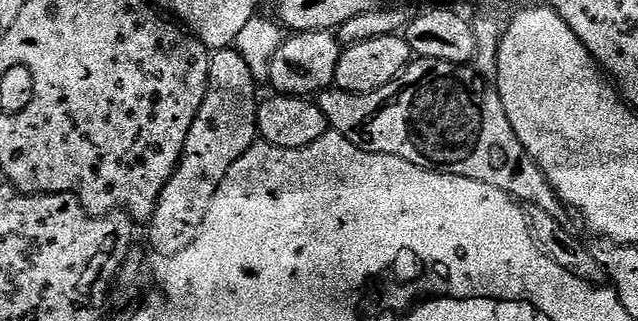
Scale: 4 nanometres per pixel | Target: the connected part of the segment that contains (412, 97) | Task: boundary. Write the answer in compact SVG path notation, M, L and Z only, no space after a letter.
M417 58L408 64L399 79L390 81L382 89L368 95L351 95L349 91L329 89L320 92L318 102L329 128L346 137L350 145L358 145L358 149L402 157L419 167L444 171L447 175L470 177L474 181L494 185L494 189L502 189L521 205L542 209L542 213L550 213L550 217L562 224L569 222L569 208L560 200L542 169L522 145L522 141L518 141L518 133L514 133L510 117L506 117L500 92L487 78L477 75L471 66Z

